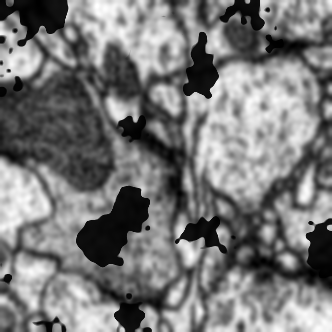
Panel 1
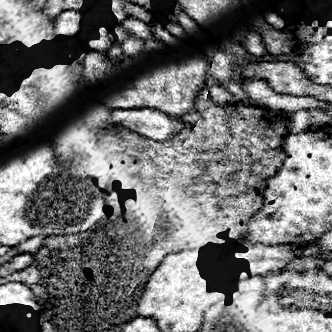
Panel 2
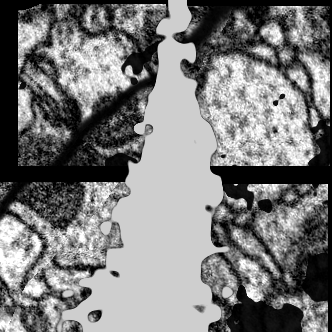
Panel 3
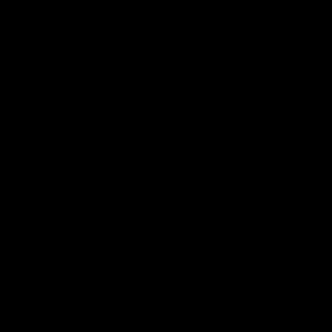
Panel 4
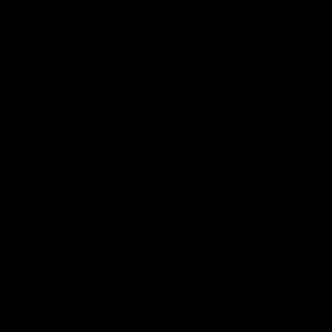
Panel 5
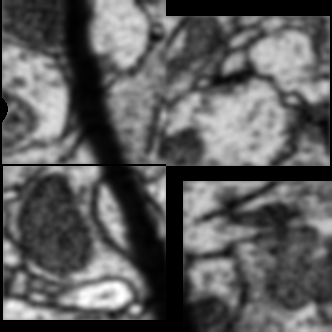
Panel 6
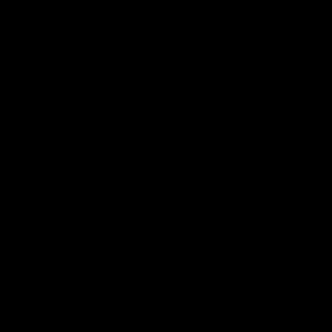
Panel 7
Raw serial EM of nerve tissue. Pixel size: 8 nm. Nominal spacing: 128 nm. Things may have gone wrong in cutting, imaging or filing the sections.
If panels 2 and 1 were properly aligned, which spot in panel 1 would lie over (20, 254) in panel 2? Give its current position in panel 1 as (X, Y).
(74, 60)

